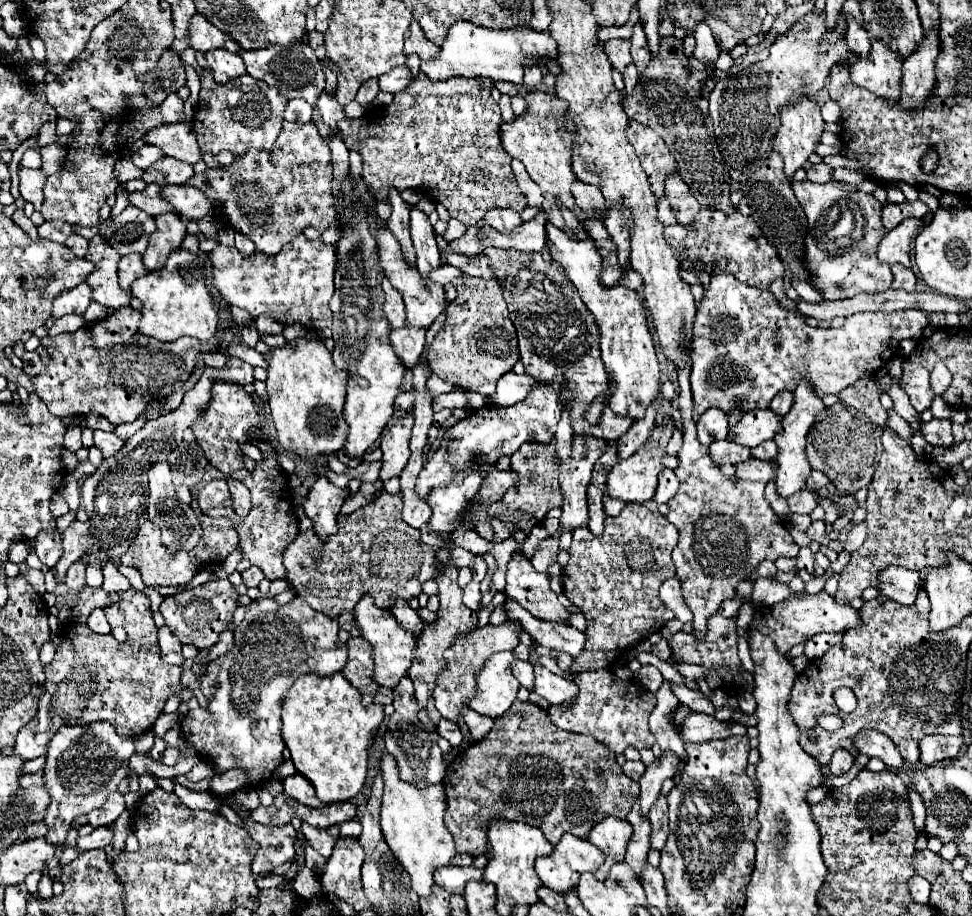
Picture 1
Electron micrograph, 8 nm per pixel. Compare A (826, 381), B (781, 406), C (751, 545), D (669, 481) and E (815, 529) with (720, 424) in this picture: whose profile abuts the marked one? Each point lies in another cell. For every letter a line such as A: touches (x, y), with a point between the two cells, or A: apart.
A: touches (708, 408)
B: apart
C: touches (698, 438)
D: apart
E: apart

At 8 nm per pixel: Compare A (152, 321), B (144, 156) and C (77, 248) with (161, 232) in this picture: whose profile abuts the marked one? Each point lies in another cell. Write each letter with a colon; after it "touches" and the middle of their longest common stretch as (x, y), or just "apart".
A: touches (165, 263)
B: apart
C: apart

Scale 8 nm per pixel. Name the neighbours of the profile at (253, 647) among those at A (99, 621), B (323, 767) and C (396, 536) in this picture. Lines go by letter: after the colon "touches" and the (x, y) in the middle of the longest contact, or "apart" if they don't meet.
A: apart
B: touches (286, 694)
C: touches (318, 610)

